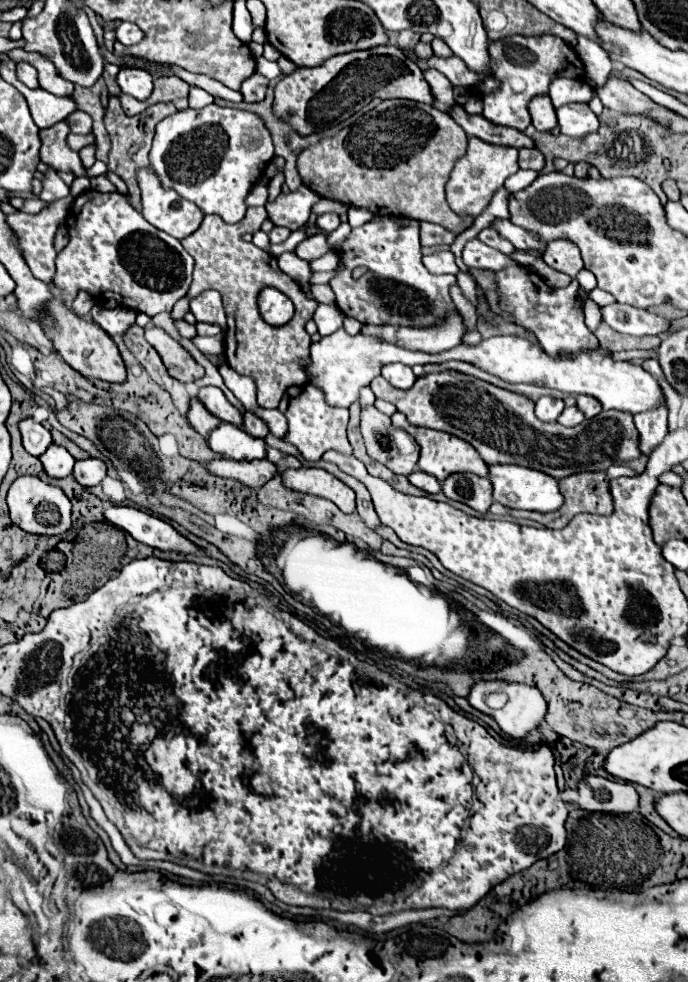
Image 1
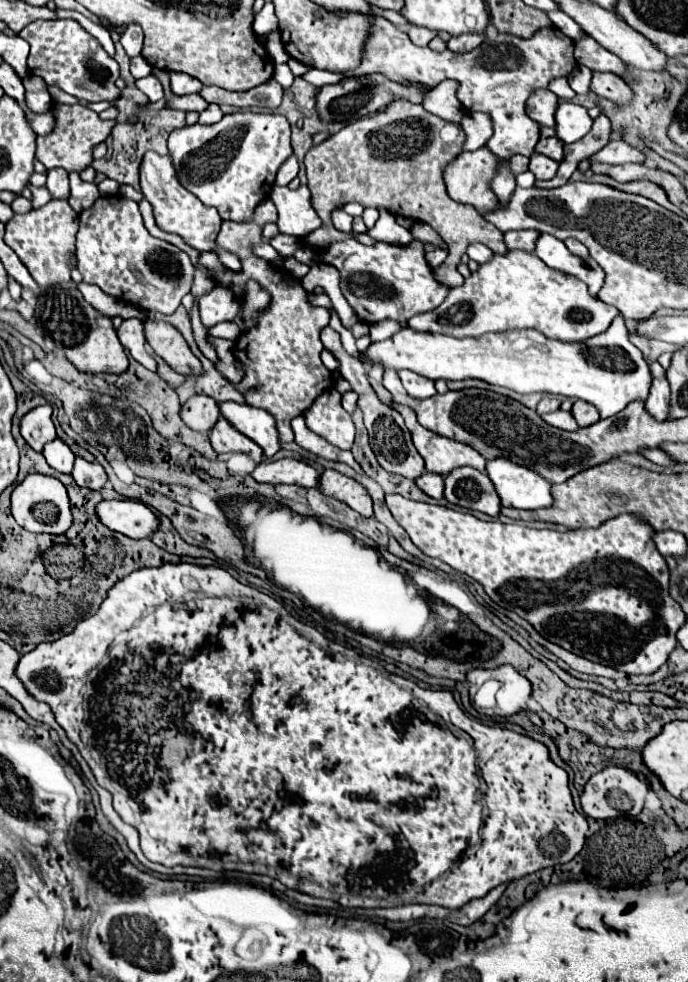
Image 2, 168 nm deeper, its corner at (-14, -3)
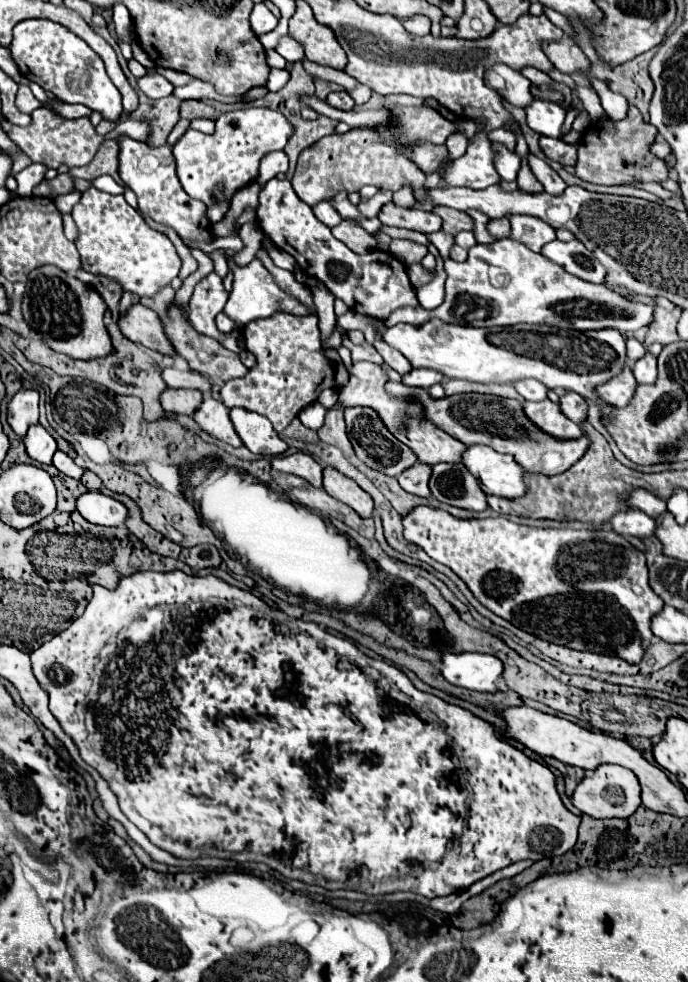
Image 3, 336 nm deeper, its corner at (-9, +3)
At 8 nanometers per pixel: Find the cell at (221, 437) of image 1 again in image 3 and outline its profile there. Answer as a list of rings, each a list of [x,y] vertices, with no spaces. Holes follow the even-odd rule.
[[[205,393],[201,407],[197,407],[197,411],[191,417],[209,435],[213,435],[219,441],[229,443],[233,447],[241,447],[243,443],[237,437],[237,433],[235,433],[235,429],[233,429],[233,425],[231,425],[227,415],[229,415],[229,409],[221,401],[217,401],[209,393]]]

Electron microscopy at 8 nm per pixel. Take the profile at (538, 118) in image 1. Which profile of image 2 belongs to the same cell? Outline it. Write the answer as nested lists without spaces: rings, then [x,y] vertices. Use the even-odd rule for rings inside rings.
[[[536,91],[526,103],[526,113],[544,127],[554,127],[556,109],[558,109],[558,97],[552,91]]]

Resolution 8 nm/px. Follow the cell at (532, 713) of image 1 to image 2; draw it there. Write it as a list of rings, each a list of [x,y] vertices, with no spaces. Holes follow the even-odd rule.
[[[502,665],[498,669],[474,669],[468,673],[468,683],[470,683],[470,699],[474,703],[474,697],[478,693],[478,689],[488,681],[488,679],[496,679],[502,683],[502,689],[496,693],[496,707],[494,709],[480,709],[476,707],[480,713],[486,713],[486,715],[494,715],[494,717],[512,717],[520,711],[528,711],[528,701],[532,697],[532,687],[530,687],[530,681],[526,677],[522,677],[514,667],[510,665]]]

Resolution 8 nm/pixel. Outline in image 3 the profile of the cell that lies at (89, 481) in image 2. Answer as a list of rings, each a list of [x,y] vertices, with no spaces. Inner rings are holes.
[[[57,451],[57,453],[53,455],[53,465],[55,465],[61,473],[65,473],[67,477],[81,479],[83,469],[81,469],[81,467],[77,467],[77,465],[75,465],[75,461],[73,461],[67,453],[63,453],[63,451]]]

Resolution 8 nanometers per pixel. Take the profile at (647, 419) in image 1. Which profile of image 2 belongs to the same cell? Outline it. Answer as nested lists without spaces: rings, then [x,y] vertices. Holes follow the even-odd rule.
[[[654,379],[650,397],[646,399],[646,411],[656,421],[670,419],[670,387],[666,379]]]

